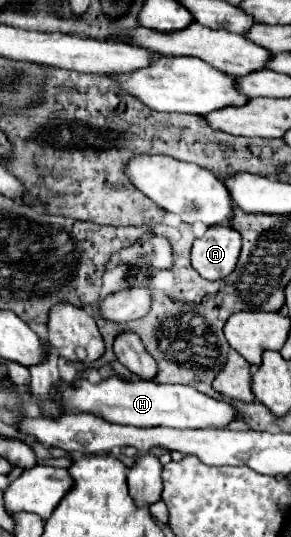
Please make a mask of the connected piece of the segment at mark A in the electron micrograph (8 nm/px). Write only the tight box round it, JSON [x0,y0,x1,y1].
[192,226,240,280]

